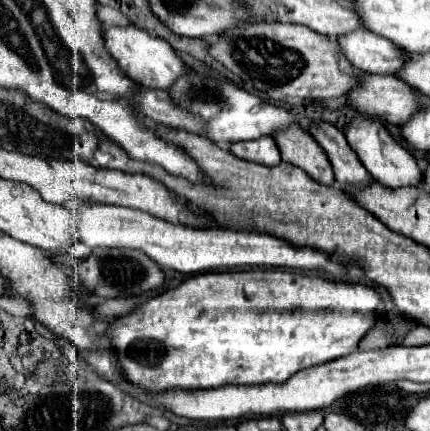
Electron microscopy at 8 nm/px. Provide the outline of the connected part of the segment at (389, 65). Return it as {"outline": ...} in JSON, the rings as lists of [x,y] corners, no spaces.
{"outline":[[[365,26],[349,32],[347,36],[337,36],[335,42],[357,70],[371,74],[393,74],[403,66],[405,50],[397,48],[387,38],[369,32]]]}

